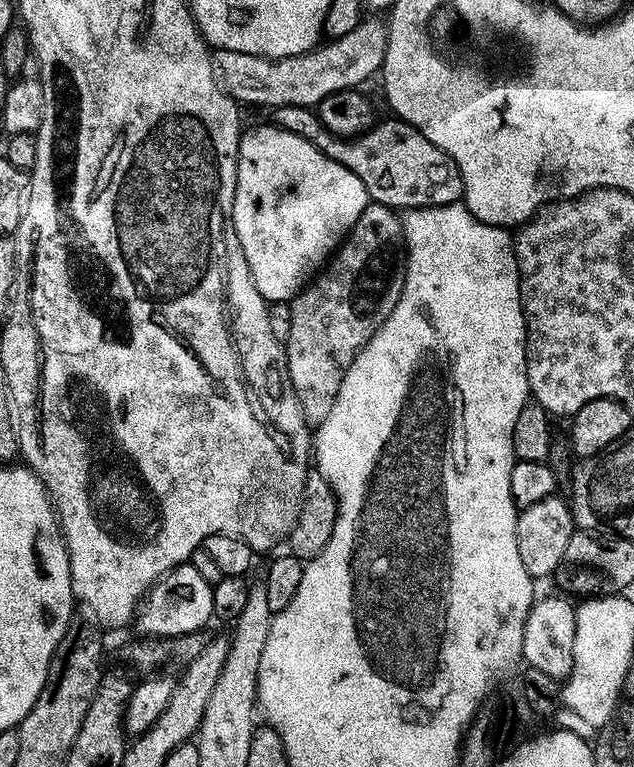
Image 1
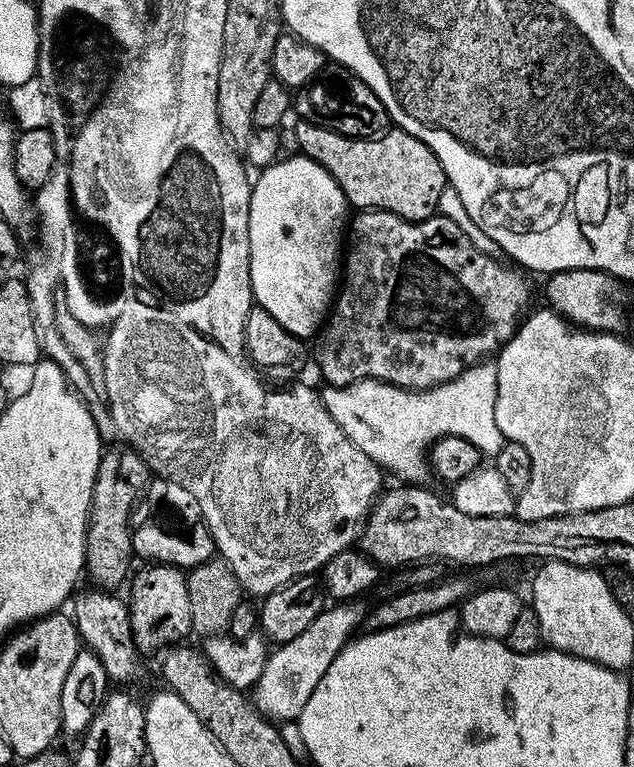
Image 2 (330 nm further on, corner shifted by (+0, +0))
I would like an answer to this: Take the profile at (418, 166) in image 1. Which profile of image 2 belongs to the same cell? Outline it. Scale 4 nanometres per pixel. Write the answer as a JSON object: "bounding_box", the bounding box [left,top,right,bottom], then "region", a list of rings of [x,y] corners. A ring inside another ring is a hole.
{"bounding_box":[297,120,448,220],"region":[[[300,120],[297,125],[297,149],[326,169],[353,209],[393,212],[404,220],[429,220],[437,215],[448,179],[430,146],[409,132],[393,127],[375,138],[357,138],[326,130],[308,120]]]}

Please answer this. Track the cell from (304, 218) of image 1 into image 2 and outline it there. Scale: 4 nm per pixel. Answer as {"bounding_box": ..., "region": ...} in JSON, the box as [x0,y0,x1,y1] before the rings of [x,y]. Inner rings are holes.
{"bounding_box":[248,155,346,338],"region":[[[295,155],[290,157],[289,160],[280,158],[269,164],[267,168],[257,175],[260,177],[255,177],[252,185],[250,230],[248,231],[248,237],[250,238],[250,278],[252,279],[253,301],[259,307],[264,308],[266,314],[270,314],[270,318],[274,318],[274,322],[278,322],[278,326],[285,328],[292,336],[299,336],[301,338],[307,338],[308,336],[308,338],[312,338],[320,331],[326,317],[329,315],[334,303],[334,297],[338,291],[338,281],[342,276],[342,241],[346,236],[346,216],[344,220],[346,201],[344,199],[344,192],[338,186],[338,182],[334,182],[334,178],[330,178],[330,174],[326,169],[318,166],[318,162],[314,162],[306,155]]]}

